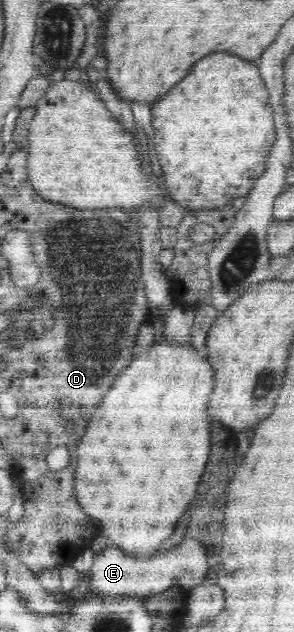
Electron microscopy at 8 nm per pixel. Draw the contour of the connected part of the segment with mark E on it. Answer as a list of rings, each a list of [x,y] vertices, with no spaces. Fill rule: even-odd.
[[[186,539],[178,547],[169,551],[160,551],[150,559],[132,557],[122,552],[120,548],[109,544],[102,553],[94,556],[87,580],[90,581],[92,592],[100,596],[124,594],[125,596],[148,597],[162,593],[173,586],[180,586],[189,591],[206,585],[206,575],[210,567],[206,559],[208,559],[206,549],[196,539]]]

